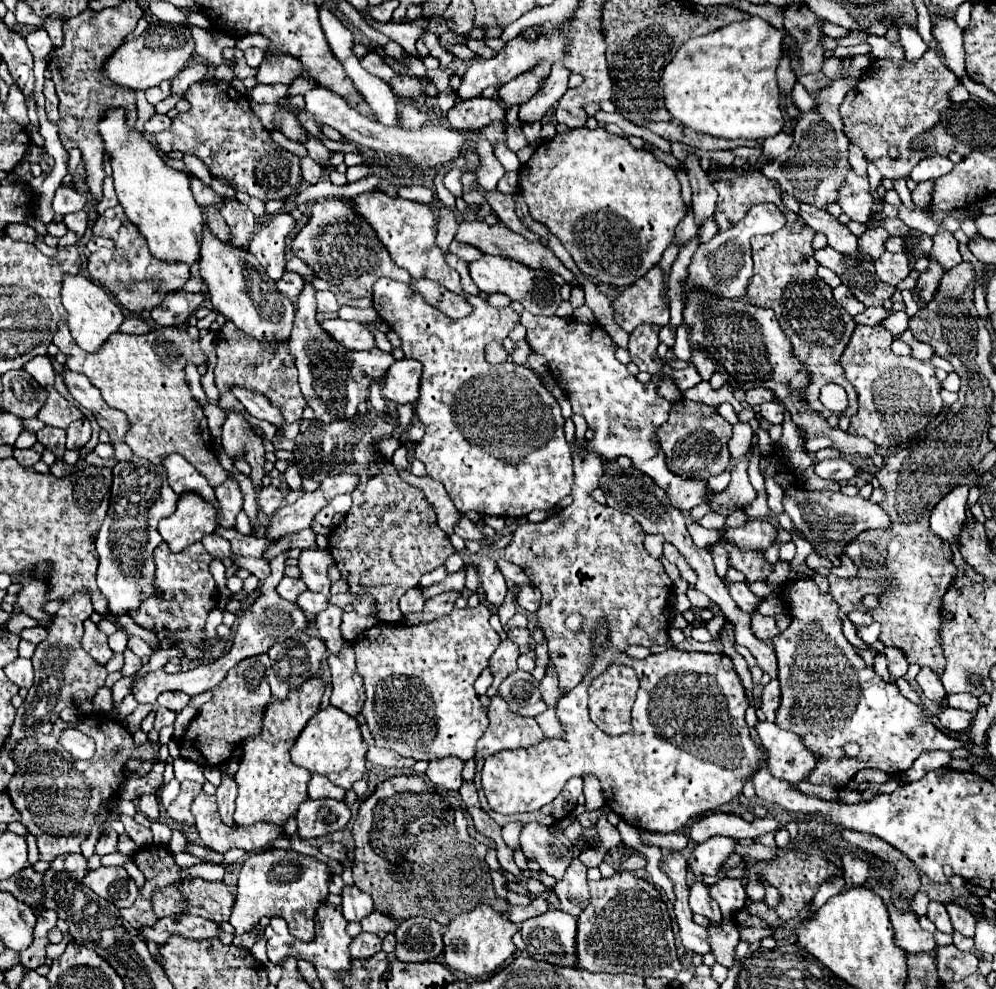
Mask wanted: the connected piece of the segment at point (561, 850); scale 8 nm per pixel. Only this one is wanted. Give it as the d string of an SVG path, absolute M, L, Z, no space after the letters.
M527 823L521 831L521 851L525 857L539 863L541 871L563 879L571 859L573 859L573 843L565 835L549 833L549 827L539 823Z

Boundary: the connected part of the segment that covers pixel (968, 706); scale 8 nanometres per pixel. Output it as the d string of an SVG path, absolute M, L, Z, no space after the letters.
M949 695L949 705L957 707L957 709L965 709L969 713L973 713L975 709L979 709L979 699L975 695Z

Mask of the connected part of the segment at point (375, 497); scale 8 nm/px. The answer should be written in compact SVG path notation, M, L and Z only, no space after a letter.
M387 463L377 477L373 477L365 485L357 487L351 495L353 495L353 505L351 505L347 517L329 535L329 553L333 555L335 565L341 571L341 577L349 583L351 593L373 595L379 605L379 621L399 623L403 617L399 611L399 605L397 605L399 597L407 589L417 587L421 575L441 567L445 563L445 559L453 553L453 545L449 541L449 535L439 529L437 515L431 509L429 501L425 499L423 491L405 483L397 475L397 471L391 463Z

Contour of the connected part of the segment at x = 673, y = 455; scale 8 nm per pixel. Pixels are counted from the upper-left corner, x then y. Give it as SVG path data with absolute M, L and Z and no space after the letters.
M689 399L673 403L667 423L663 423L663 427L657 431L657 439L667 457L667 467L671 467L671 471L675 471L679 477L709 479L711 475L719 475L729 467L727 441L731 439L731 425L717 413L717 407Z

